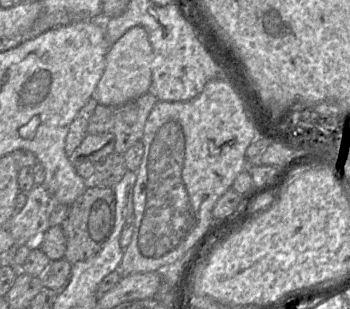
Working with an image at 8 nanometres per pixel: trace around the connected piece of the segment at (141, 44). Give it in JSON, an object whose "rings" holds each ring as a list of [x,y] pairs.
{"rings":[[[141,26],[130,28],[110,46],[105,57],[104,72],[92,97],[98,104],[119,106],[147,93],[151,85],[152,61],[153,50],[146,30]]]}

